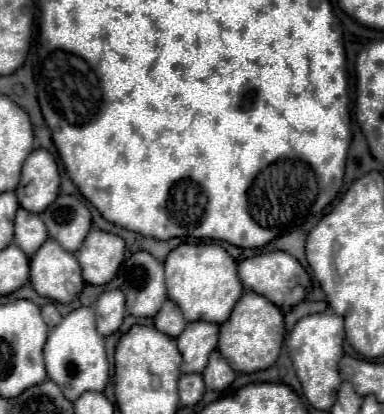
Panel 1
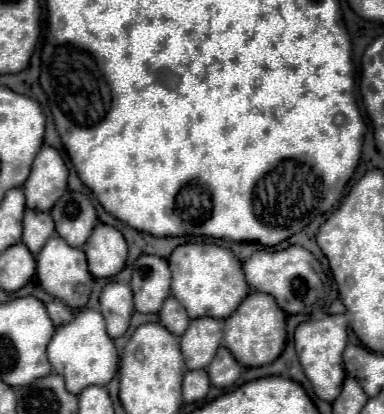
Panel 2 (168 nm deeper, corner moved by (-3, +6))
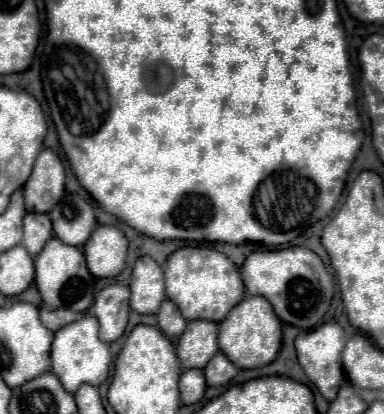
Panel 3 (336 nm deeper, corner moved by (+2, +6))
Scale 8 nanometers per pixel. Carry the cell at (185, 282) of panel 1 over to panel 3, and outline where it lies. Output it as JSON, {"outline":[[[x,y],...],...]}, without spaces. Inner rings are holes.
{"outline":[[[203,246],[175,250],[165,264],[165,292],[177,304],[185,320],[221,322],[227,312],[243,300],[245,288],[237,266],[221,252]]]}

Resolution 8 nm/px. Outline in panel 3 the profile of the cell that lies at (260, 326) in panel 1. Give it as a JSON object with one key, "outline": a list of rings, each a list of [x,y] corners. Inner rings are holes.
{"outline":[[[263,296],[243,298],[223,322],[219,322],[219,350],[237,368],[259,368],[275,360],[282,342],[282,322]]]}

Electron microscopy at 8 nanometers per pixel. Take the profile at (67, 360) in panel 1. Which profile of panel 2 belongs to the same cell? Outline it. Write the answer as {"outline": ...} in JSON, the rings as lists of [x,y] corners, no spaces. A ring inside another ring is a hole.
{"outline":[[[82,308],[68,324],[58,326],[48,344],[48,360],[54,372],[66,380],[66,388],[72,394],[80,394],[86,386],[92,384],[106,386],[116,374],[118,354],[114,340],[106,334],[102,312],[94,308]]]}

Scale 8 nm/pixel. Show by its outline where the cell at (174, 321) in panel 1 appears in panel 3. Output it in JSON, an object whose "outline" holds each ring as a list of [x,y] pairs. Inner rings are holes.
{"outline":[[[165,300],[157,312],[157,320],[159,320],[159,328],[169,336],[169,338],[177,338],[183,334],[187,322],[183,320],[179,308],[175,308],[175,304],[171,304],[171,300]]]}

